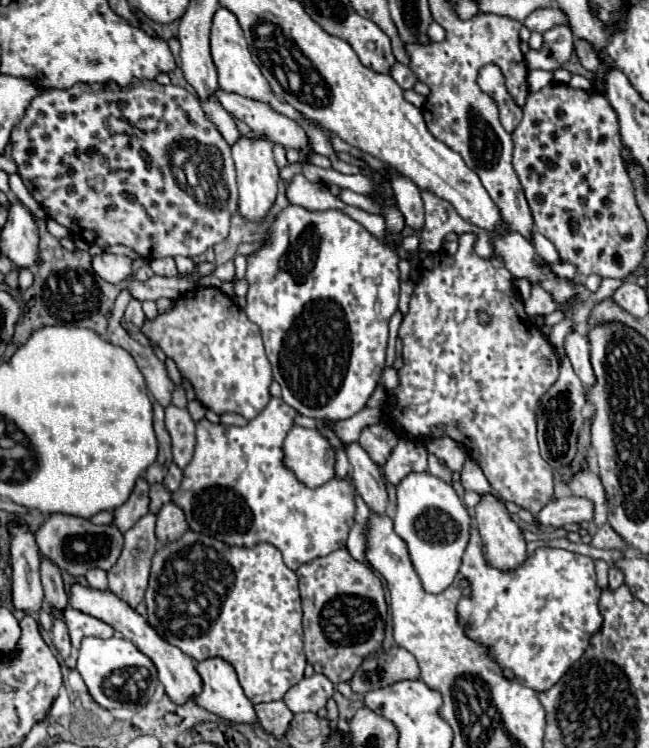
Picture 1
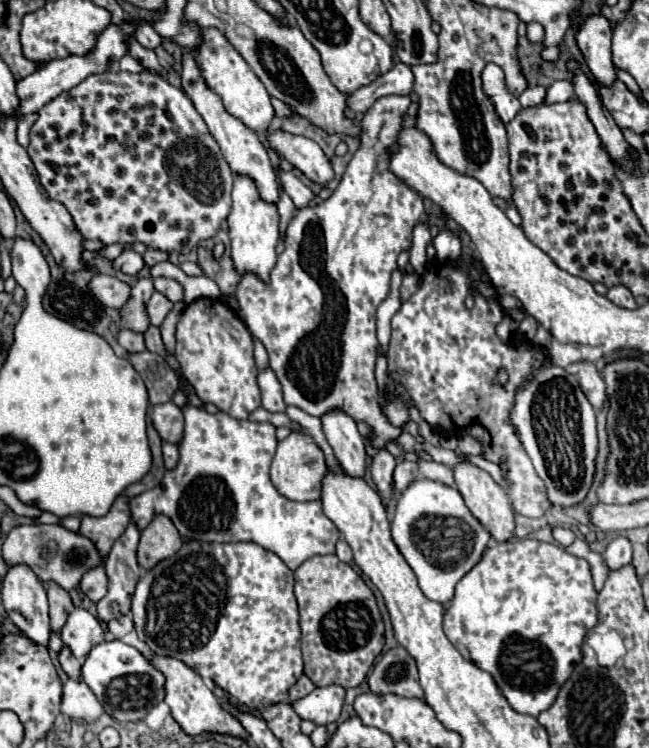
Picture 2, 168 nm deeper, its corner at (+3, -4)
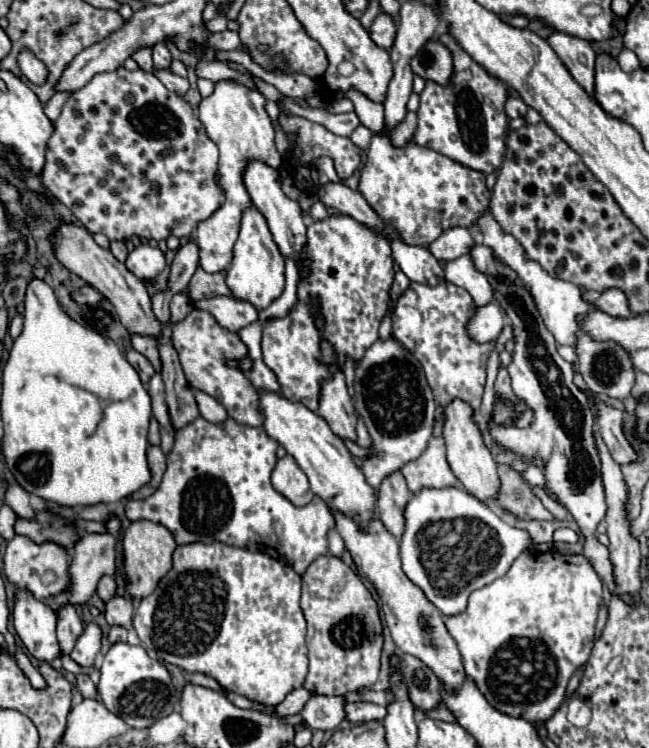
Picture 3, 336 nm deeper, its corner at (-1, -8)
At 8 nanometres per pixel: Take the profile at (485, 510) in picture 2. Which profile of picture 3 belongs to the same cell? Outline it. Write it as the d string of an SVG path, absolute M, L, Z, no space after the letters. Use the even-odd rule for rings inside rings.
M454 400L446 406L446 422L444 422L444 438L448 448L448 464L454 472L454 476L462 482L462 486L476 496L480 502L496 500L500 492L500 478L496 472L496 462L492 454L486 450L482 442L482 434L476 428L476 424L470 420L472 408L466 402Z

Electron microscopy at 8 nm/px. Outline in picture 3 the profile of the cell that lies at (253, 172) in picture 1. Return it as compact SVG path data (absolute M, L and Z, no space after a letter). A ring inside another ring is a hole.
M248 206L242 212L240 234L234 246L234 258L228 268L226 284L232 290L234 298L248 300L256 306L256 310L270 306L284 290L284 258L278 246L274 246L270 228L266 226L266 218L262 218L262 214L258 214L258 208L254 206Z

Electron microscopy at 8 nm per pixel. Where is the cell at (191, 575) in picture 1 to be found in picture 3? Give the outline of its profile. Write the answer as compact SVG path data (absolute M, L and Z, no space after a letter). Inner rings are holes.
M186 544L174 552L172 570L158 582L156 590L142 598L134 614L134 630L144 648L188 674L206 674L218 680L228 692L248 700L274 706L288 692L300 688L308 670L304 644L306 620L300 610L300 576L280 560L262 552L212 544Z

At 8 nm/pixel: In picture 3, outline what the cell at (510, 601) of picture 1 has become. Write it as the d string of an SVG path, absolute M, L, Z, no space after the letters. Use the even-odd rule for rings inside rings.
M526 550L514 560L502 578L474 590L468 596L466 610L450 616L446 620L446 628L458 644L466 674L478 684L494 708L532 724L544 724L566 700L566 686L572 674L588 662L594 644L598 606L602 601L602 580L586 556L562 556L556 550Z

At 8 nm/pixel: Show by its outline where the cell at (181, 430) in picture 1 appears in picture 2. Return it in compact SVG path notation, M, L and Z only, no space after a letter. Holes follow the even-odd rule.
M172 402L154 406L150 412L150 420L162 440L174 442L174 444L180 442L182 430L184 430L184 416L178 406L174 406Z

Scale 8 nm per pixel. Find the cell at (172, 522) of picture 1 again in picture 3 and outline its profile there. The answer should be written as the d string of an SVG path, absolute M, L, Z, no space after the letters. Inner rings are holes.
M138 520L132 522L130 528L124 532L124 562L126 562L126 576L128 576L128 584L126 584L126 592L132 598L144 598L148 596L154 586L158 584L158 580L170 570L172 566L172 554L176 550L176 540L170 534L170 530L166 530L162 524L150 522L150 520Z

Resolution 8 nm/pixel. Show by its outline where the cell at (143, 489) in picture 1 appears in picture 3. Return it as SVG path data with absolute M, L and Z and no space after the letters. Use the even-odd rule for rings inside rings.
M112 512L108 516L108 520L104 520L104 526L106 526L106 532L104 534L84 534L80 540L78 540L78 546L74 546L74 554L72 554L72 564L70 564L70 578L72 578L72 586L68 592L64 594L58 594L58 596L52 596L48 598L48 604L58 610L60 606L64 604L84 604L90 600L90 596L94 594L96 590L96 584L102 576L106 574L114 574L116 570L116 542L118 542L118 534L120 534L120 518Z

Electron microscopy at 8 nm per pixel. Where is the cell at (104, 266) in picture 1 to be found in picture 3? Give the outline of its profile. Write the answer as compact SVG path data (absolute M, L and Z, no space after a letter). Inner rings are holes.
M142 244L128 254L126 268L140 280L152 280L166 268L166 258L160 252L160 248Z

